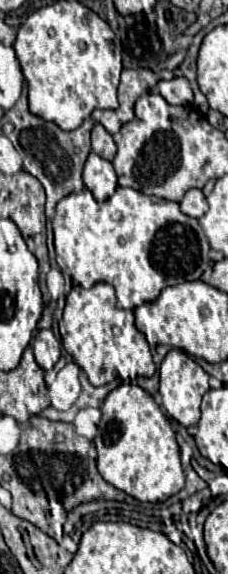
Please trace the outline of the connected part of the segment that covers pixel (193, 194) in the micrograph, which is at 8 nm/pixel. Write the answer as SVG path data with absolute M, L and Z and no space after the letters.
M190 188L184 196L184 200L180 202L180 208L186 216L192 216L192 218L202 218L206 212L208 212L208 204L206 204L206 198L202 194L202 190L198 188Z

